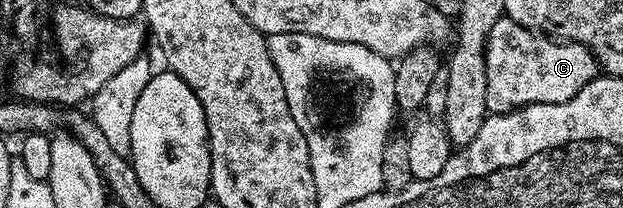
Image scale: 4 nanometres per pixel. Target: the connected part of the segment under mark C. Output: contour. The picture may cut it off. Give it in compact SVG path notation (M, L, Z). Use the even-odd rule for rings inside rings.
M504 18L487 36L485 78L488 113L512 112L526 104L569 102L577 90L584 88L600 72L599 61L584 44L556 40Z

